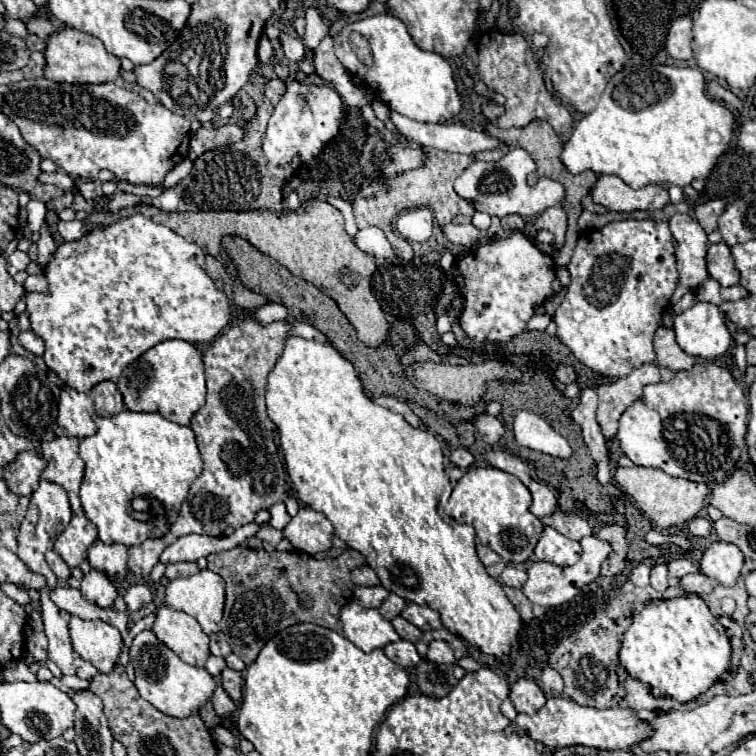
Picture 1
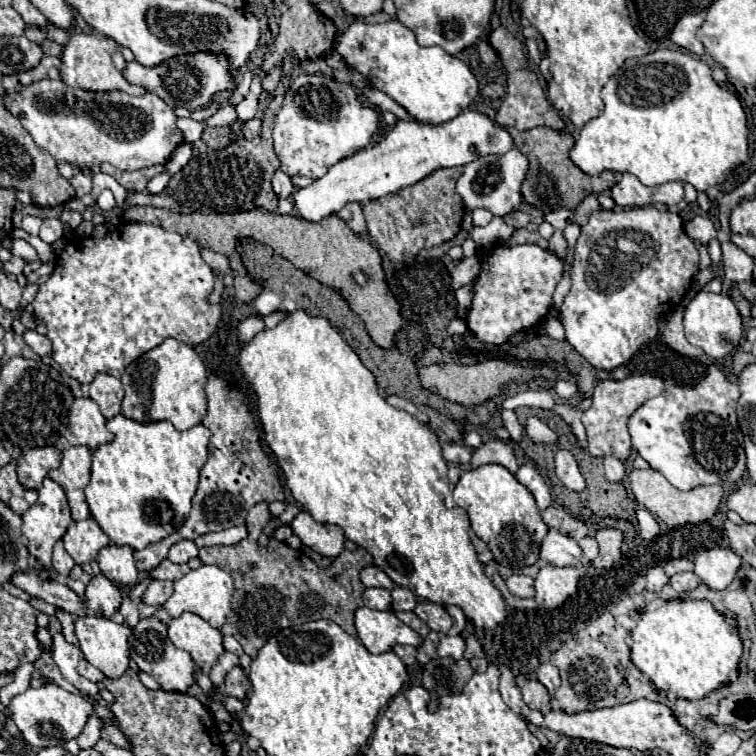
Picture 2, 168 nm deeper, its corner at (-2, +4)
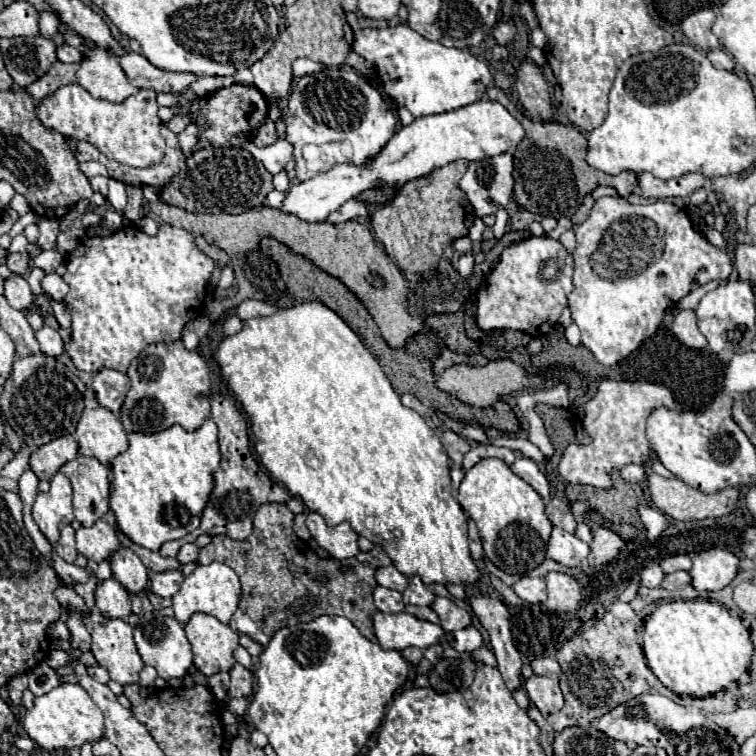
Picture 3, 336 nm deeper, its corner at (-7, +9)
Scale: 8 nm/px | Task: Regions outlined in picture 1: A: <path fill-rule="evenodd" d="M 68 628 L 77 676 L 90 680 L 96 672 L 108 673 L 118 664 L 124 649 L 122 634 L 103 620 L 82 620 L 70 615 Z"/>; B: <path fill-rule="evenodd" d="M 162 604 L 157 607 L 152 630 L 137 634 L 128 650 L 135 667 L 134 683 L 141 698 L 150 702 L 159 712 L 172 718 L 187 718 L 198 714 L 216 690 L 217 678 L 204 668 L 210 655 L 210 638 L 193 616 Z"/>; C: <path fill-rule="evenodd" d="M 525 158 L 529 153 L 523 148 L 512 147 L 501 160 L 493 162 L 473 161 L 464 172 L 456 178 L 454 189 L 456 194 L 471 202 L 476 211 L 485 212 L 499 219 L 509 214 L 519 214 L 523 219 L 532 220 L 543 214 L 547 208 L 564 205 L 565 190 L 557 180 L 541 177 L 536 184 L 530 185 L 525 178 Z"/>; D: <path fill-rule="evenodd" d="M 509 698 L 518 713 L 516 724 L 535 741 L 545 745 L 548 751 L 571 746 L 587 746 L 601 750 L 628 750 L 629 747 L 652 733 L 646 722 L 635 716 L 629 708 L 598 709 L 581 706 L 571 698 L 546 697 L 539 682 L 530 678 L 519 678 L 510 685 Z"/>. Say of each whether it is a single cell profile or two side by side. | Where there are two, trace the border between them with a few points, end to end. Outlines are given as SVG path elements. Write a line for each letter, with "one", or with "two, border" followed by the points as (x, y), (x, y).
A: two, border (74, 653), (76, 652), (86, 659), (98, 671)
B: two, border (152, 630), (159, 639), (182, 659), (191, 665), (203, 667)
C: one
D: two, border (547, 698), (544, 704), (533, 713), (518, 713)

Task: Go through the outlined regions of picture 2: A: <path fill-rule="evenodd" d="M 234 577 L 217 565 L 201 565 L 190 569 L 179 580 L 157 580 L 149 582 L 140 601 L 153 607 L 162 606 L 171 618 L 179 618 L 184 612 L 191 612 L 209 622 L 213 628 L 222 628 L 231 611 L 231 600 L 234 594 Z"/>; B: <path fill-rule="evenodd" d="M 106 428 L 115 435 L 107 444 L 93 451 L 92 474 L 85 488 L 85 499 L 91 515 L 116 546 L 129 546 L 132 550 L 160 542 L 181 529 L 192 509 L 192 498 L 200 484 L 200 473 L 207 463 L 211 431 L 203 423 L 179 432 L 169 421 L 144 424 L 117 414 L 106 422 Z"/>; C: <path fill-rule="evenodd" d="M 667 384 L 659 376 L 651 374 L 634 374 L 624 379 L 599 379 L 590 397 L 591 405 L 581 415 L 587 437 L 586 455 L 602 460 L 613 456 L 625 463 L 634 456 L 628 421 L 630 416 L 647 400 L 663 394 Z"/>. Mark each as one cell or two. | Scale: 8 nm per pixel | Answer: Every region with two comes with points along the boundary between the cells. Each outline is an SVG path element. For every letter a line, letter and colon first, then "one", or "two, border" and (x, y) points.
A: two, border (174, 581), (173, 591), (162, 604), (163, 606)
B: one
C: one

